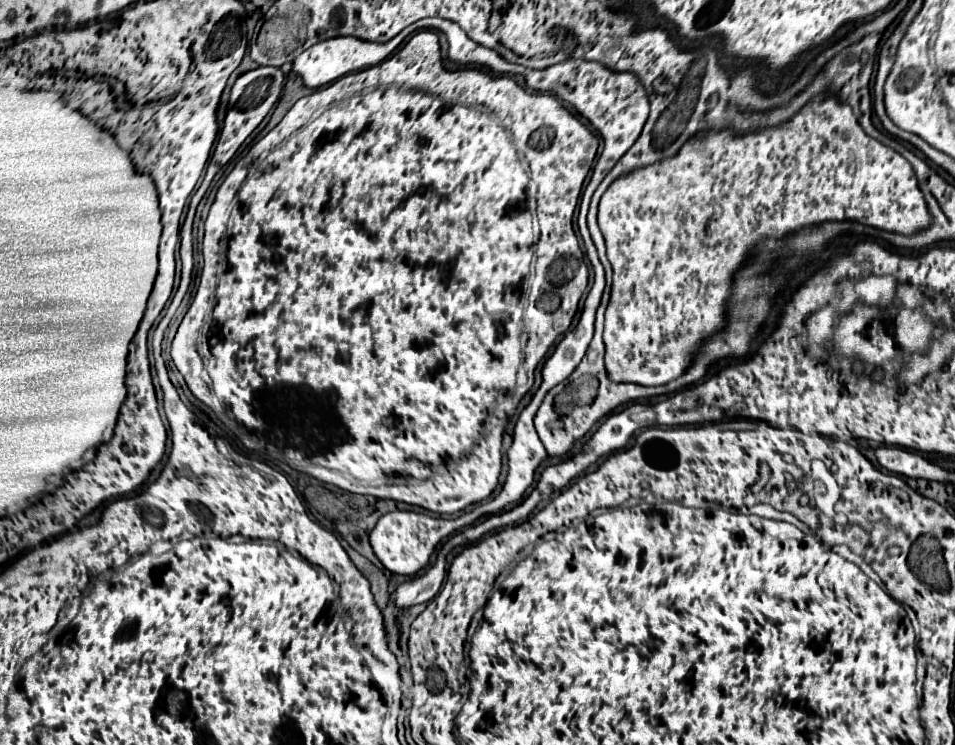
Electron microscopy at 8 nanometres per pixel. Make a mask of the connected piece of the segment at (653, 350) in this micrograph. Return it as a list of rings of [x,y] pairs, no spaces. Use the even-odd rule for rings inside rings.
[[[834,95],[810,101],[778,129],[744,137],[734,137],[728,131],[700,135],[686,143],[674,159],[664,159],[616,179],[598,207],[598,225],[614,269],[604,327],[610,379],[664,385],[682,375],[704,339],[724,327],[724,305],[732,275],[754,245],[764,235],[780,239],[788,231],[828,219],[852,219],[904,235],[930,225],[930,213],[910,163],[894,149],[868,137],[852,109],[838,103]],[[714,205],[722,207],[722,215],[710,227]]]

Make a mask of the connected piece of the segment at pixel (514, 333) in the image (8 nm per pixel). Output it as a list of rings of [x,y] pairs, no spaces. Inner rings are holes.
[[[428,29],[416,33],[390,59],[382,61],[380,65],[364,69],[360,73],[350,73],[350,75],[338,79],[338,83],[332,83],[326,89],[318,89],[316,93],[300,99],[288,111],[288,115],[265,136],[266,139],[263,137],[256,142],[251,147],[250,152],[236,163],[233,170],[219,187],[214,205],[212,205],[212,209],[208,213],[208,219],[206,219],[206,235],[204,235],[204,249],[202,249],[202,253],[204,253],[204,269],[202,269],[200,287],[198,287],[198,293],[196,293],[188,313],[184,315],[184,319],[182,319],[180,327],[178,327],[178,333],[176,333],[174,341],[172,341],[172,361],[174,361],[176,369],[182,373],[182,377],[186,381],[188,389],[192,391],[192,395],[198,401],[202,401],[204,405],[208,405],[215,412],[216,417],[230,429],[235,437],[241,439],[244,447],[246,447],[246,441],[250,441],[248,449],[254,449],[258,453],[268,453],[273,459],[287,463],[290,467],[295,468],[296,471],[318,479],[320,483],[336,485],[336,487],[346,489],[350,493],[372,495],[372,497],[378,497],[378,499],[404,501],[404,503],[418,505],[418,507],[424,507],[424,509],[434,511],[434,513],[458,513],[458,511],[466,509],[468,505],[484,501],[494,491],[494,487],[498,485],[498,475],[500,475],[500,469],[502,469],[500,447],[502,447],[504,427],[506,427],[508,419],[514,415],[514,411],[518,407],[518,401],[530,391],[530,387],[534,383],[536,365],[544,359],[544,355],[548,353],[550,345],[568,331],[568,327],[572,323],[572,317],[574,317],[574,313],[578,309],[578,301],[580,301],[582,293],[586,291],[588,267],[582,261],[584,255],[580,251],[576,233],[572,229],[572,215],[574,215],[574,209],[578,205],[582,183],[584,183],[584,179],[586,179],[586,175],[588,175],[588,171],[592,167],[594,157],[596,157],[598,139],[596,139],[596,135],[592,135],[580,123],[574,114],[570,113],[559,101],[546,93],[522,89],[514,79],[510,79],[510,77],[494,77],[491,73],[478,67],[446,71],[442,65],[438,35]],[[530,307],[532,307],[532,315],[528,315],[530,323],[526,327],[526,319],[524,317],[526,317]],[[526,329],[528,329],[528,335],[526,334],[526,342],[522,346],[520,337],[522,337],[522,333],[525,333]],[[508,393],[510,393],[510,417],[508,417],[508,413],[504,413],[500,409],[502,403],[508,401]]]

